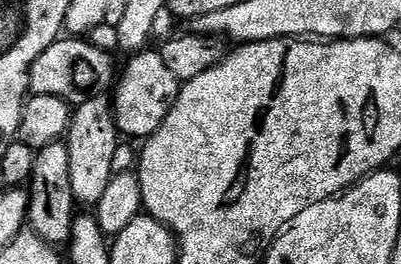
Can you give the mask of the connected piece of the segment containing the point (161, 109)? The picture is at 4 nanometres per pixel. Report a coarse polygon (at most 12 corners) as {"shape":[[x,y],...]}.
{"shape":[[159,50],[129,58],[116,128],[137,141],[166,121],[182,86]]}

